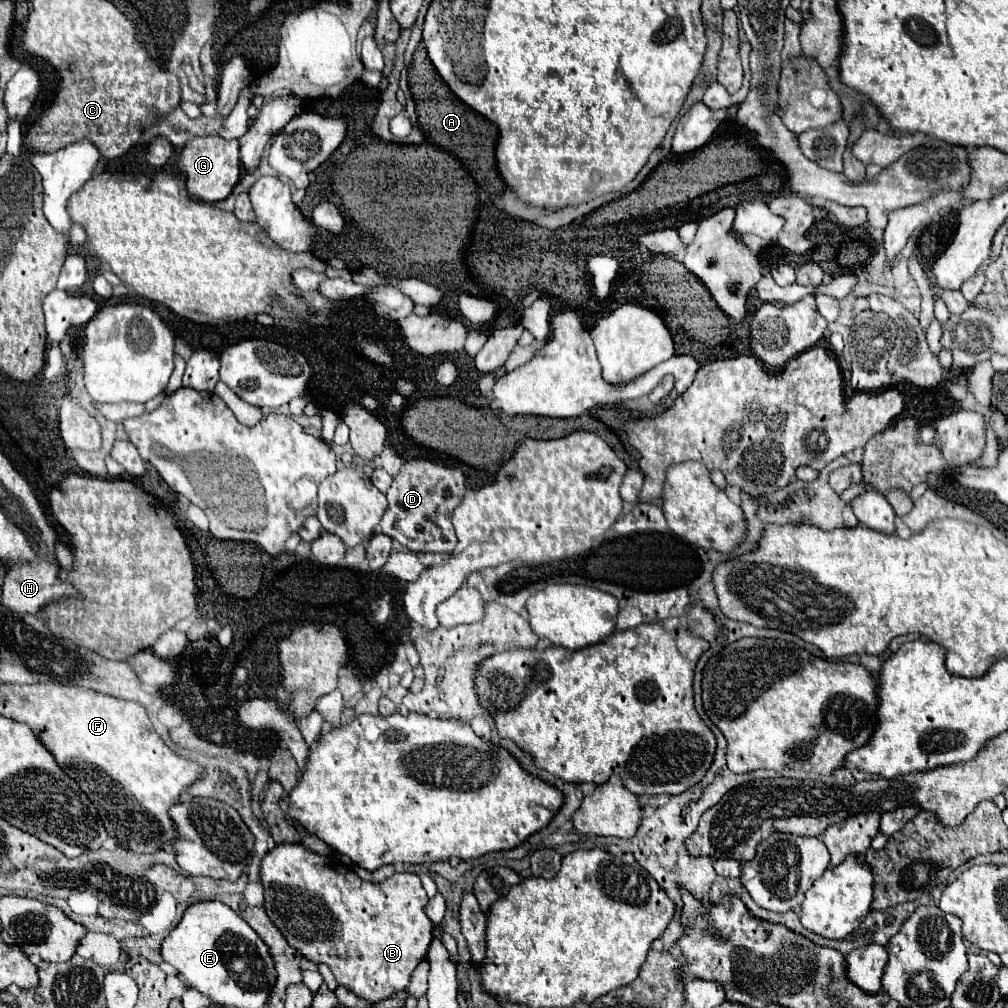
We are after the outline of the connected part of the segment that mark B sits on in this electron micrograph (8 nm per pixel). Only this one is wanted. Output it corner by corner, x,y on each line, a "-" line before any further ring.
278,844
262,858
260,872
268,918
286,936
288,944
304,958
316,964
328,964
340,986
348,988
352,994
368,1000
370,1004
406,990
414,968
426,958
434,930
434,924
424,914
428,896
416,874
394,874
380,884
366,882
346,868
338,858
312,854
302,844

